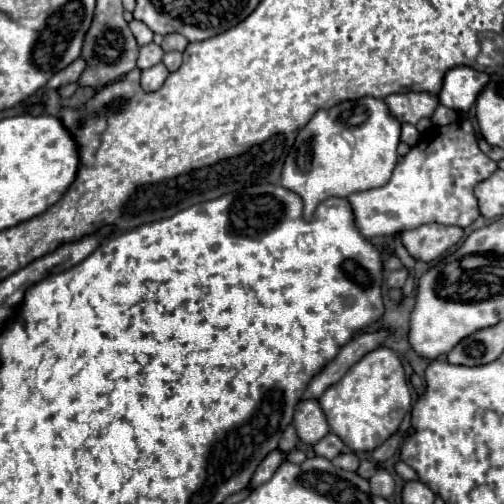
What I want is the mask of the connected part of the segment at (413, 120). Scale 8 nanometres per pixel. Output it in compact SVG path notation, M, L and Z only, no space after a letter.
M429 92L391 94L385 98L385 102L399 122L409 122L409 124L417 124L421 118L431 116L439 106L437 94Z

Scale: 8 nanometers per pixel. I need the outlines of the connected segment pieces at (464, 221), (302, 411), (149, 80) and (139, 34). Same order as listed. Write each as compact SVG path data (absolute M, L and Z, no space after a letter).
M465 120L461 124L455 122L455 124L447 124L447 126L431 126L429 130L433 130L433 132L425 134L421 138L421 142L417 146L413 146L403 156L403 160L395 166L395 170L385 186L355 192L347 198L353 206L355 222L363 236L367 236L367 238L393 236L393 234L401 234L411 228L419 228L423 224L431 224L431 222L467 228L479 218L479 206L477 206L477 198L473 196L473 190L479 182L487 180L499 168L497 162L493 162L489 156L485 156L479 150L477 134L475 134L471 120Z
M317 400L299 402L299 406L295 410L293 426L297 430L297 436L305 444L317 444L329 432L329 424L327 424Z
M163 64L147 68L141 74L141 88L145 92L155 92L155 90L159 90L163 86L163 82L165 82L167 76L169 76L169 70Z
M133 20L133 22L129 24L129 28L131 28L131 32L135 34L135 38L137 38L137 42L139 42L141 46L145 46L145 44L153 42L153 32L151 32L143 22Z

